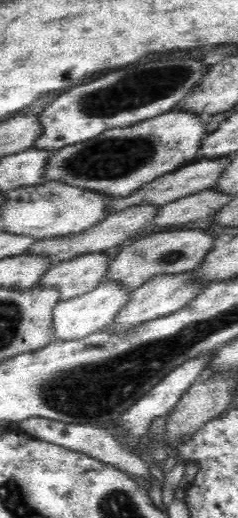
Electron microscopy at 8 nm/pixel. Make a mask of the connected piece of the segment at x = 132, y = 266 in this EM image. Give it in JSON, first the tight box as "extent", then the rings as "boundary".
{"extent":[105,227,217,291],"boundary":[[[179,227],[163,228],[149,236],[132,241],[125,246],[107,271],[105,281],[114,281],[122,285],[127,291],[133,291],[159,275],[173,275],[189,273],[195,270],[211,251],[217,235],[208,229],[180,229]]]}

